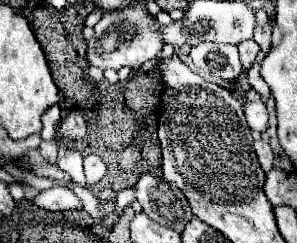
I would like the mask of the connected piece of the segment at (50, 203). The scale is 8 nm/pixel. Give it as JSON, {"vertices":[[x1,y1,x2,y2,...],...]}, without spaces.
{"vertices":[[56,186,56,188,40,192,32,202,36,206,40,206,44,210,52,210,52,212,58,212,58,210,80,210,82,208,80,198,70,188,62,188,62,186]]}

